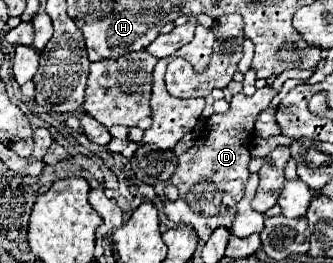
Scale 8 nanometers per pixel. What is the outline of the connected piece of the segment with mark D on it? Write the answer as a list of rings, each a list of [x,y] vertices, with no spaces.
[[[268,85],[264,89],[258,89],[250,97],[238,93],[232,97],[230,109],[226,113],[212,115],[208,119],[196,143],[178,157],[180,161],[176,175],[170,177],[170,183],[176,187],[180,183],[198,183],[198,181],[202,183],[194,185],[186,193],[180,193],[176,201],[164,201],[164,213],[170,217],[170,221],[174,221],[176,225],[192,225],[192,229],[198,233],[202,241],[208,241],[208,237],[216,227],[230,229],[236,213],[236,203],[238,199],[242,199],[244,185],[250,175],[248,163],[250,163],[250,143],[254,137],[254,121],[258,113],[270,105],[276,93],[277,91]]]

